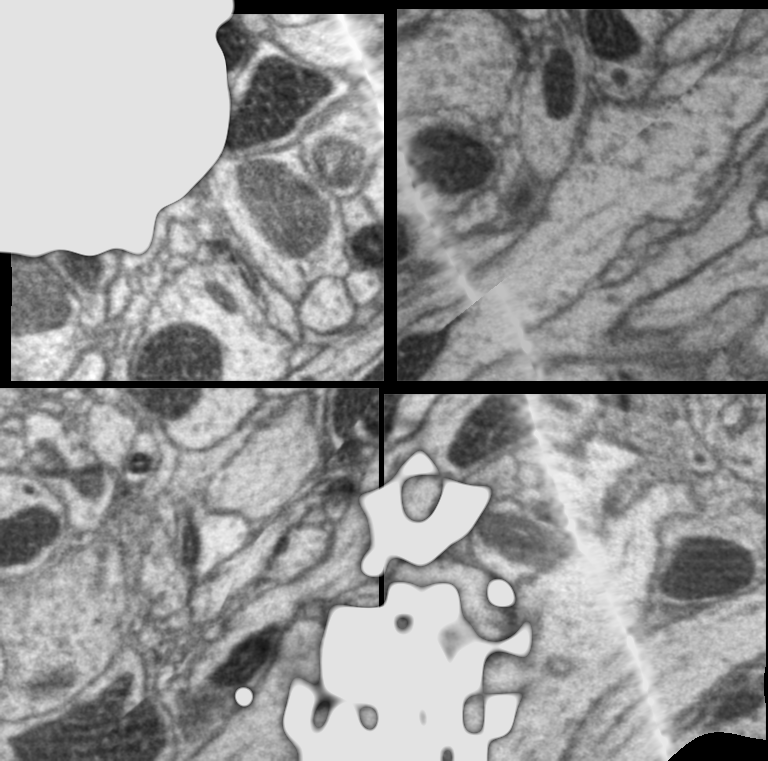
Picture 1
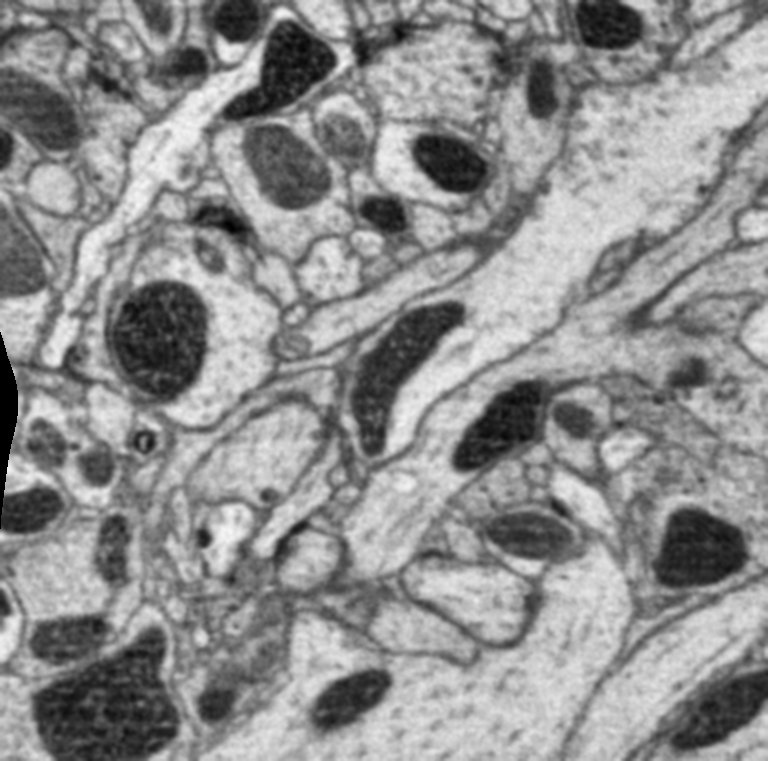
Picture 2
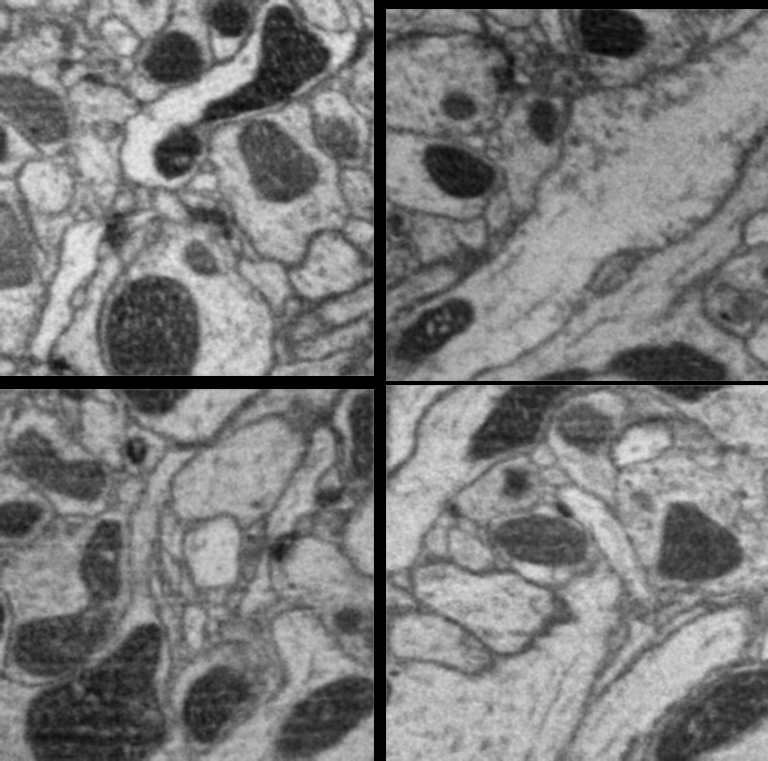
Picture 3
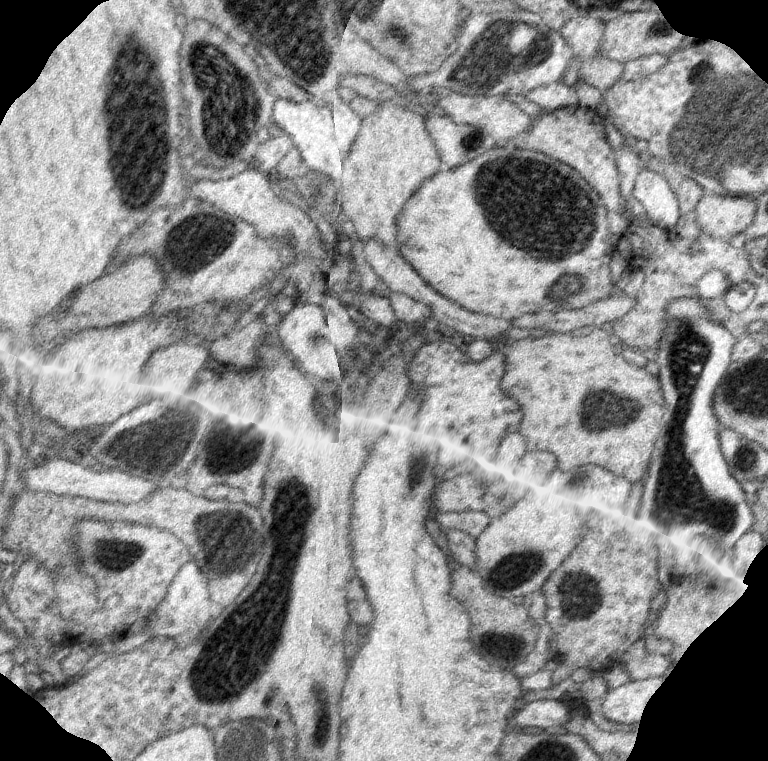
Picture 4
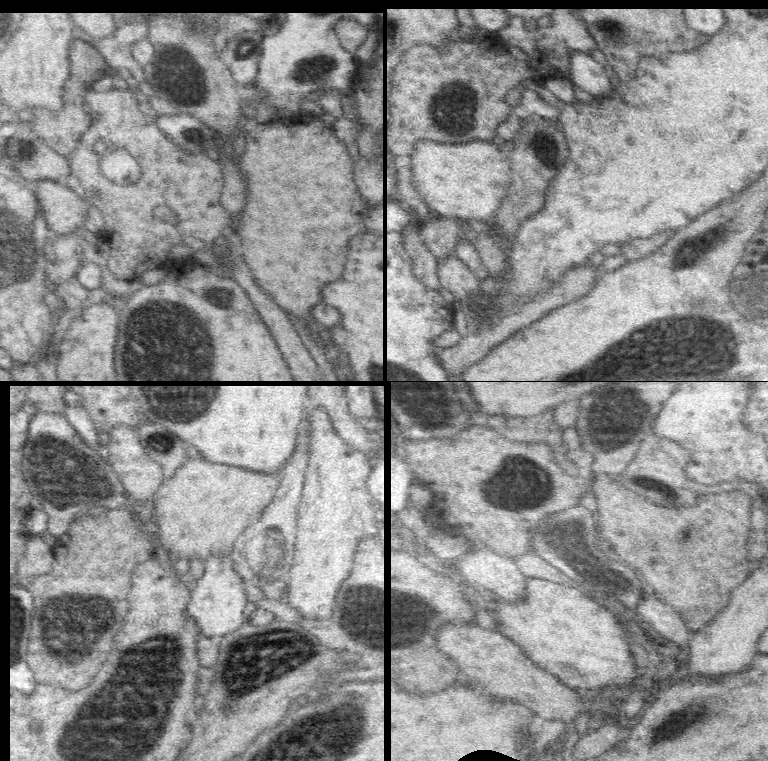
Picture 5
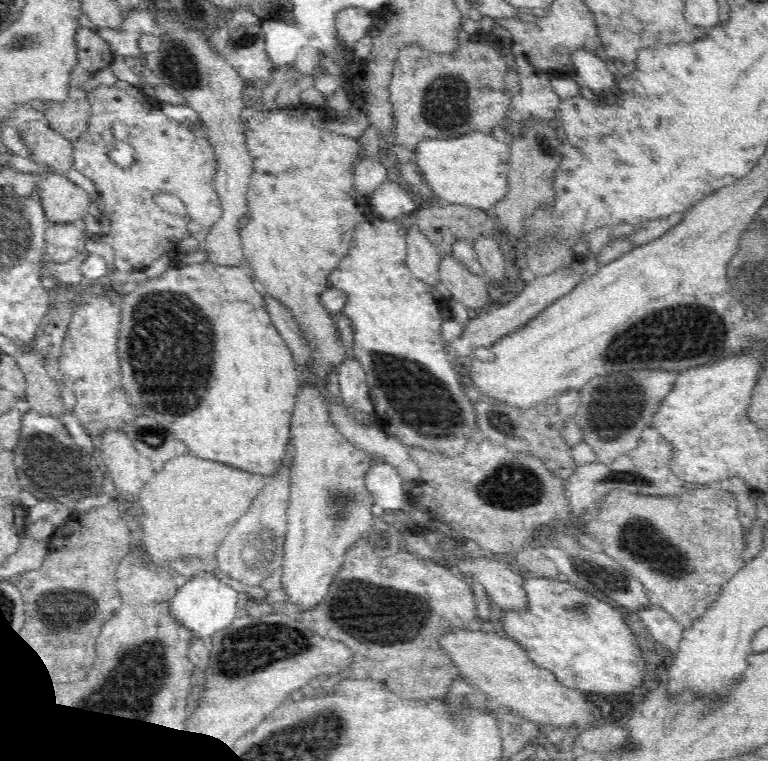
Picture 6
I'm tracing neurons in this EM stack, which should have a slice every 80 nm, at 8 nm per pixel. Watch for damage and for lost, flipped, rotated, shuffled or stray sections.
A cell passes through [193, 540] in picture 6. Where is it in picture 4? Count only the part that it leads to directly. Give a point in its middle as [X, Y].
[391, 154]

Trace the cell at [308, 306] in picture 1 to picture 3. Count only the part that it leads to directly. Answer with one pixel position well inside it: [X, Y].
[332, 267]

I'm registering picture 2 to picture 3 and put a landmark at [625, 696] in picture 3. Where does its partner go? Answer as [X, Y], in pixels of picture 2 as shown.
[623, 692]

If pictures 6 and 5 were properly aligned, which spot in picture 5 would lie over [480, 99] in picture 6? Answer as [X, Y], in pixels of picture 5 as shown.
[483, 107]

